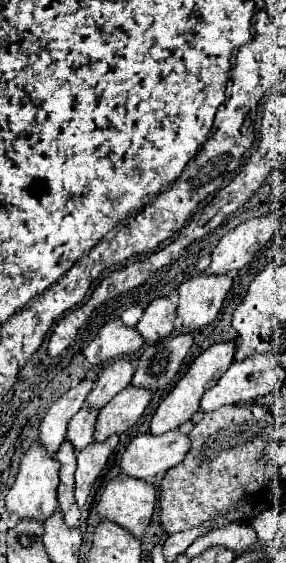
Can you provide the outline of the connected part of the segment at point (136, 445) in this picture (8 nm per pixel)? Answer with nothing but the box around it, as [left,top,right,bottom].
[120,429,190,479]

